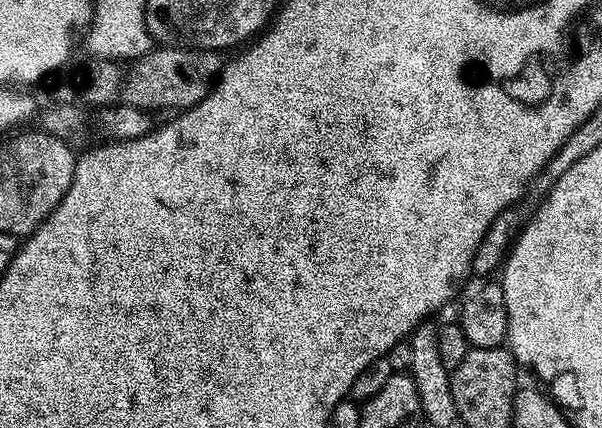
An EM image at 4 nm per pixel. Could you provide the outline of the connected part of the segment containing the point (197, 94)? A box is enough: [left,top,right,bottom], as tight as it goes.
[120,46,226,110]

